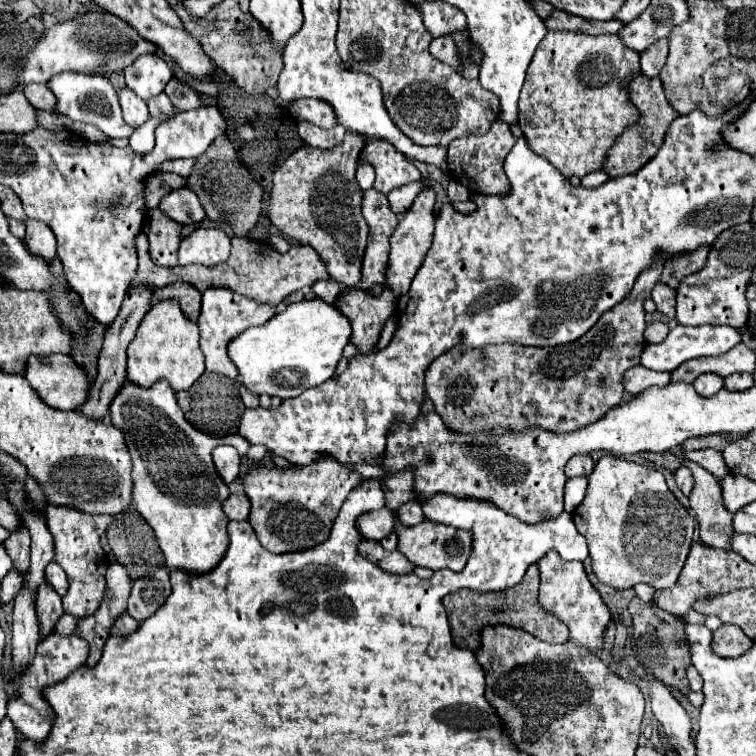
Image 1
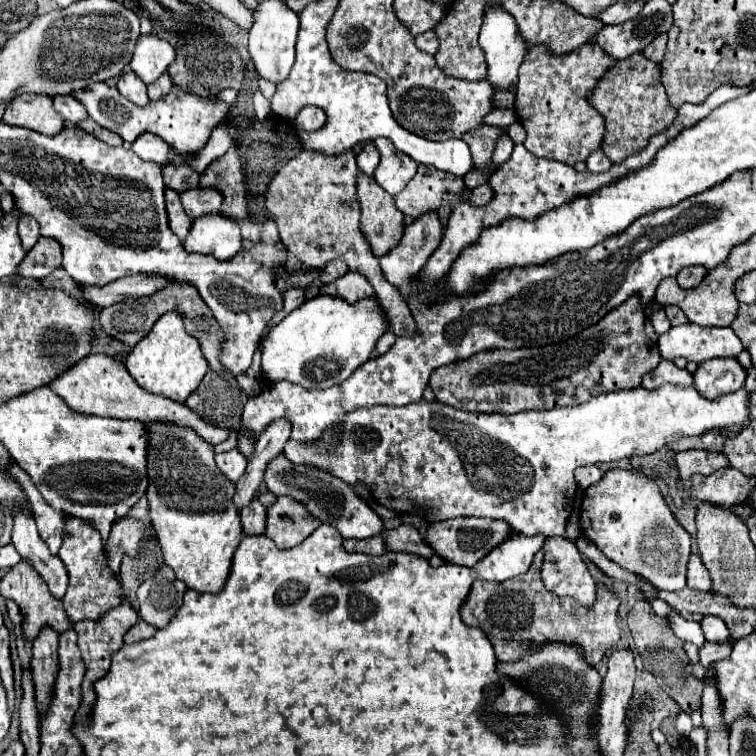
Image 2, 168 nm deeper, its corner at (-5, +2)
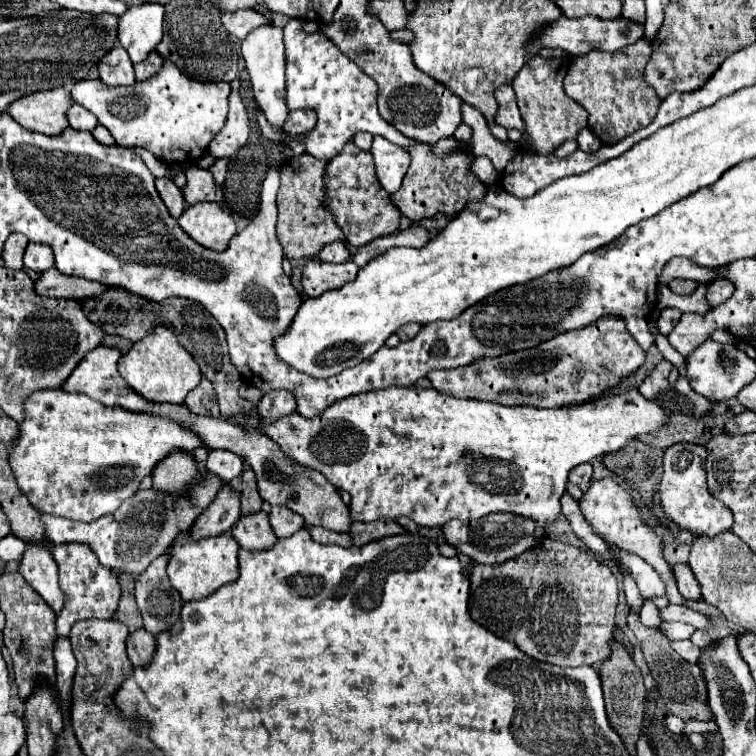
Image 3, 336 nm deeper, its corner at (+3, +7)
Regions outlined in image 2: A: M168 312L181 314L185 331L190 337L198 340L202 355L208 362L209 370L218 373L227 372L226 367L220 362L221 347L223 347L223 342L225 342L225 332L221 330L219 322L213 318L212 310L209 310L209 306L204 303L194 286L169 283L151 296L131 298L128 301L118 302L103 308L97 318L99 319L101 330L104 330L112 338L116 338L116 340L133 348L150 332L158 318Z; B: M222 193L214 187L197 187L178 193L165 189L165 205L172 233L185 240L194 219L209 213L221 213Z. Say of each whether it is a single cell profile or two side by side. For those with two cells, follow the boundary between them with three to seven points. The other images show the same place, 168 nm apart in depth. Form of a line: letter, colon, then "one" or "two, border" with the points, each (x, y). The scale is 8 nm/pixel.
A: one
B: two, border (179, 193), (181, 206), (192, 221)

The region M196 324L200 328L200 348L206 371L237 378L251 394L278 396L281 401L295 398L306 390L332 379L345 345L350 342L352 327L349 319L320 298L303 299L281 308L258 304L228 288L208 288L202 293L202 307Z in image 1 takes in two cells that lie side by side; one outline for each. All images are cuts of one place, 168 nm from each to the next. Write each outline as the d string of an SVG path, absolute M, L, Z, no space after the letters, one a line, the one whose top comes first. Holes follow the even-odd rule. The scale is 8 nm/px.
M208 288L202 293L202 307L196 324L200 328L200 348L203 351L206 371L237 378L237 371L227 355L228 345L243 330L260 326L278 312L278 307L258 304L255 300L236 294L228 288Z
M314 297L283 305L267 322L240 332L228 345L227 355L238 373L238 381L251 394L278 396L283 401L332 379L351 334L349 319L336 305Z

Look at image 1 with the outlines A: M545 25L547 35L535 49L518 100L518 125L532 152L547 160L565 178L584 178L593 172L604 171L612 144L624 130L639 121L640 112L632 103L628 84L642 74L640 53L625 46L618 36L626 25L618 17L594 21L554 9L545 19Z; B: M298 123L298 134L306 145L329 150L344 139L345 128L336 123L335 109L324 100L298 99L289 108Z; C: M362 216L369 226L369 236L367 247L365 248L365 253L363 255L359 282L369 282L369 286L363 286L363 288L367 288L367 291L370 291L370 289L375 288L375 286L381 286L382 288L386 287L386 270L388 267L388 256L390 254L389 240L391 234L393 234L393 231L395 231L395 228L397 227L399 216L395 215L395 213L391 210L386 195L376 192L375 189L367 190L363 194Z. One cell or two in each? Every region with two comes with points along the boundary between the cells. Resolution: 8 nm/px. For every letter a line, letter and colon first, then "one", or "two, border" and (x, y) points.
A: two, border (548, 31), (550, 29), (567, 29), (593, 35), (610, 33), (617, 35)
B: two, border (299, 122), (305, 120), (324, 128), (336, 125)
C: one

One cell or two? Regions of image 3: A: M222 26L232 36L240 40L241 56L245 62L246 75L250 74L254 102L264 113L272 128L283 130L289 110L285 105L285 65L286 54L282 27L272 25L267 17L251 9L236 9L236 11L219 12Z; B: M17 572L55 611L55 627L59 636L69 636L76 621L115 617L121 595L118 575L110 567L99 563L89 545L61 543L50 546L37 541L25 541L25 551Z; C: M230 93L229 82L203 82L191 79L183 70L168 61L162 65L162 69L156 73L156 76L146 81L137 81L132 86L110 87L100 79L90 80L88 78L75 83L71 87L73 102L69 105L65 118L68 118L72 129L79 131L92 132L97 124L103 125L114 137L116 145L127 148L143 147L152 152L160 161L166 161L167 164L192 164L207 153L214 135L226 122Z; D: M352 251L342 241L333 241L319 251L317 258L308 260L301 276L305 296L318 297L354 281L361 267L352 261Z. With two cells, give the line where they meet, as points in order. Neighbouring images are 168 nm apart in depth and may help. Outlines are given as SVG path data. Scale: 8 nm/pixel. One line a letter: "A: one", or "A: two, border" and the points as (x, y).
A: two, border (269, 22), (260, 24), (240, 41)
B: two, border (50, 546), (49, 551), (58, 567), (58, 586), (64, 598), (61, 609), (56, 614)
C: two, border (73, 102), (78, 102), (84, 106), (95, 116), (98, 123)
D: two, border (317, 258), (325, 262), (334, 263), (350, 258)

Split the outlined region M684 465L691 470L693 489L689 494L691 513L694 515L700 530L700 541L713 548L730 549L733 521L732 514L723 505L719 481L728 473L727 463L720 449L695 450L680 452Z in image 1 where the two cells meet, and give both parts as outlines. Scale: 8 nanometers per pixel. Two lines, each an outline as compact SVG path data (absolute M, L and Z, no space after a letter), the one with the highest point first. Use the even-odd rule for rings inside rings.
M706 449L695 450L691 452L680 452L681 456L691 461L691 463L700 464L707 470L707 473L711 473L718 481L724 478L728 473L727 463L723 458L722 451L720 449Z
M683 458L691 470L693 489L689 494L691 513L700 530L700 541L713 548L730 549L733 521L732 514L723 505L721 485L717 478L700 464Z

